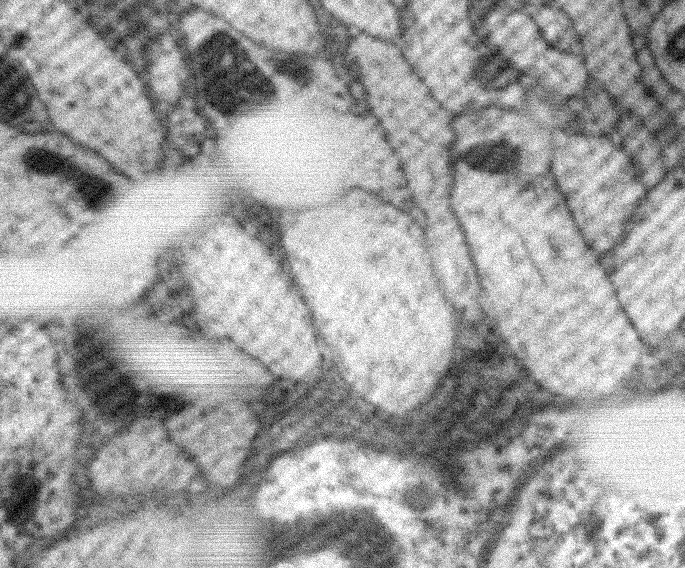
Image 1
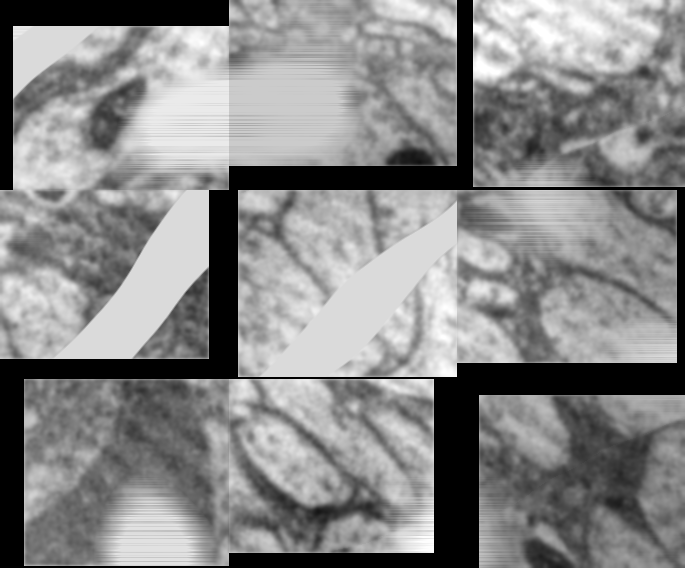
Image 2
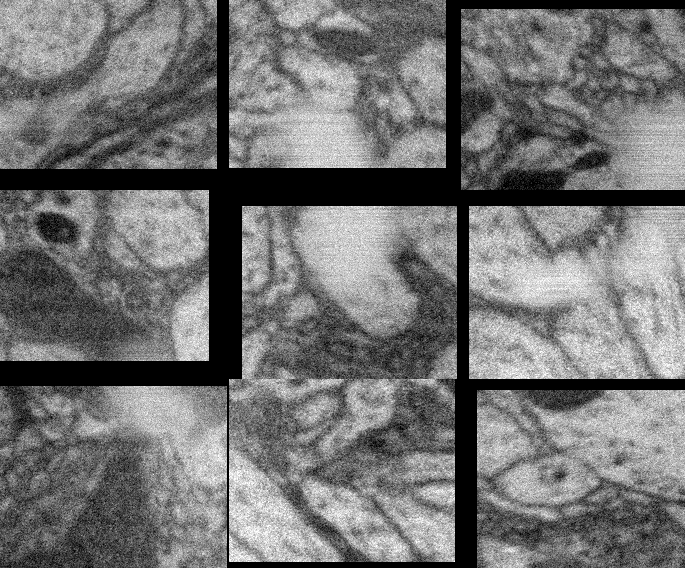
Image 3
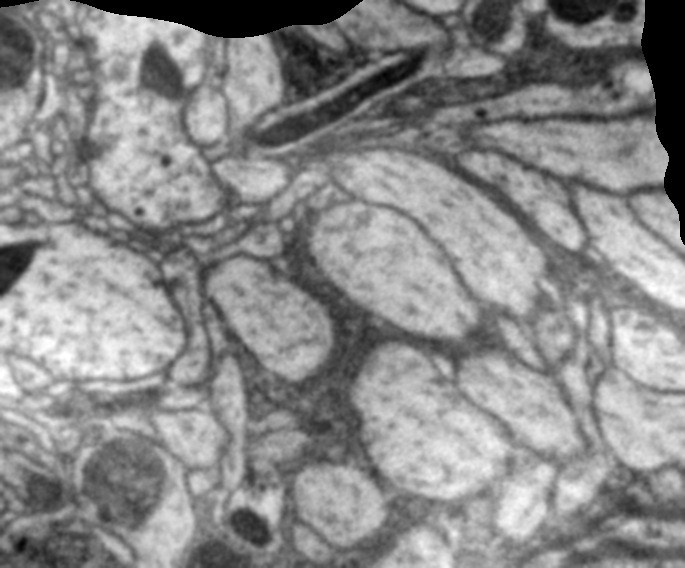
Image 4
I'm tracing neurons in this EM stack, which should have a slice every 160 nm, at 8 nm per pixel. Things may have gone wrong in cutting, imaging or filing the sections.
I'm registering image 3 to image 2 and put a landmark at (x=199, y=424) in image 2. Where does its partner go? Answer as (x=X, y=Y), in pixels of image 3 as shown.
(x=160, y=466)

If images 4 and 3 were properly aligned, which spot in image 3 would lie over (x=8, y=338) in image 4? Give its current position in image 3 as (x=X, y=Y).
(x=597, y=451)

